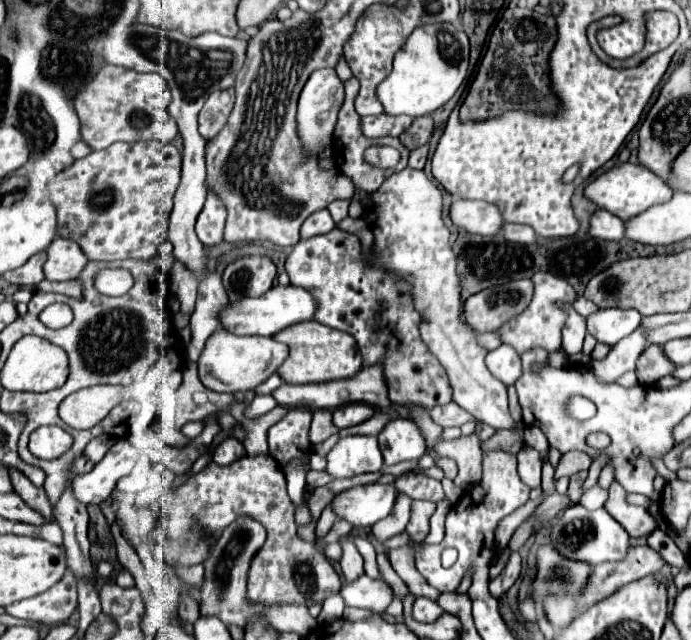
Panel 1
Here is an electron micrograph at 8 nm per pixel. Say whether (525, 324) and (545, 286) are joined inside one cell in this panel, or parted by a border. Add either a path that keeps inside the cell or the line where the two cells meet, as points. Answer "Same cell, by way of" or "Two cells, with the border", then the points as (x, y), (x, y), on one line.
Same cell, by way of (534, 307)

